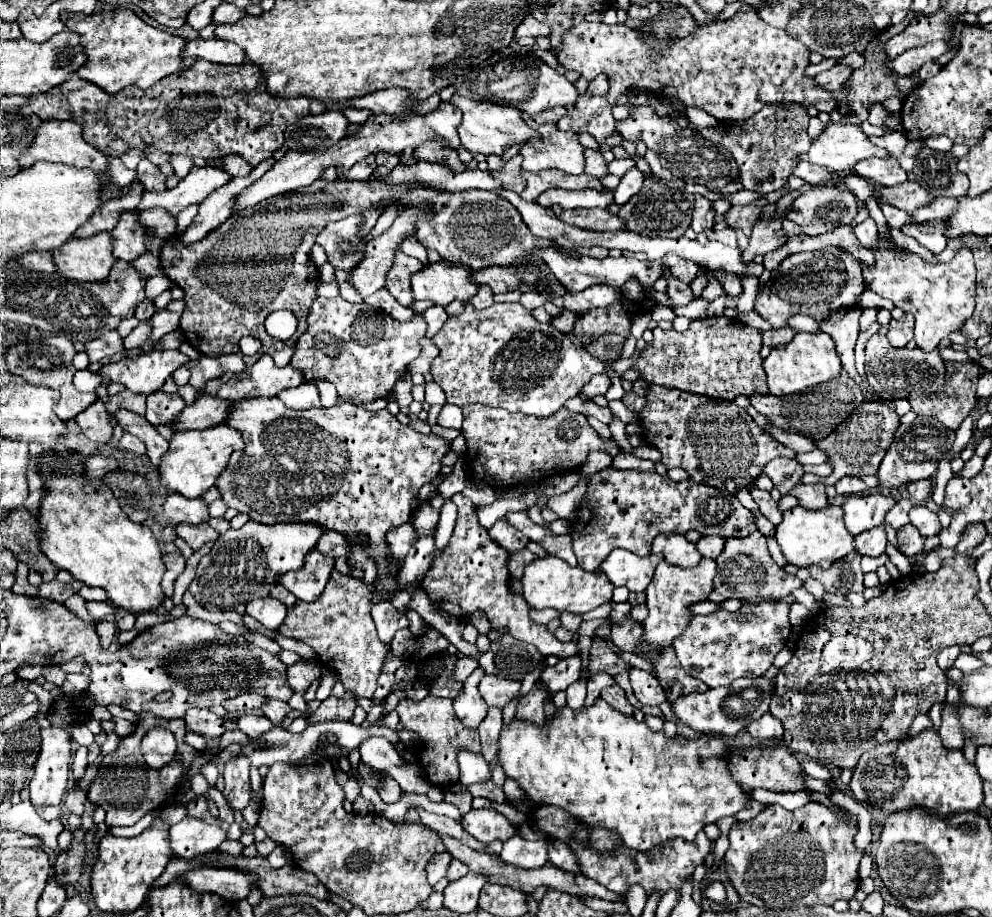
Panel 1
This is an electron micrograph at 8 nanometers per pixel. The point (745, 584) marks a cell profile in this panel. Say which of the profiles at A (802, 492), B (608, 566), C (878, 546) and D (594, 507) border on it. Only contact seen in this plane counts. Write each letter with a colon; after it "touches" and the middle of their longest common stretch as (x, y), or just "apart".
A: apart
B: apart
C: apart
D: touches (743, 537)

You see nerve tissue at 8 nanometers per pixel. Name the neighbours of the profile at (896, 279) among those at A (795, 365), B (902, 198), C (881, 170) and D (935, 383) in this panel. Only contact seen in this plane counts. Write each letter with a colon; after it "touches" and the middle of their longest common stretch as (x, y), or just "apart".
A: apart
B: apart
C: apart
D: touches (926, 351)

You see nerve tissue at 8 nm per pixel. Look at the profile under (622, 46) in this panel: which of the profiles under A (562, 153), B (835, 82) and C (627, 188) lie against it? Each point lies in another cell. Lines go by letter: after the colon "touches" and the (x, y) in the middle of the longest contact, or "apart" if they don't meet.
A: apart
B: touches (821, 86)
C: apart

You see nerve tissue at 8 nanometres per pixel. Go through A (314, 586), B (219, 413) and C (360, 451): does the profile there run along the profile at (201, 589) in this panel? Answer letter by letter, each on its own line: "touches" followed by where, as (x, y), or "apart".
A: touches (296, 570)
B: apart
C: touches (289, 521)

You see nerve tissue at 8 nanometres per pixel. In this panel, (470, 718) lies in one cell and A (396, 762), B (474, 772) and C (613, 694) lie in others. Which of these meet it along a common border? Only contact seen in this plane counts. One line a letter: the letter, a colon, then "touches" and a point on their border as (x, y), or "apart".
A: apart
B: apart
C: apart

